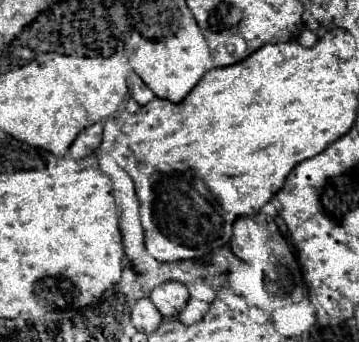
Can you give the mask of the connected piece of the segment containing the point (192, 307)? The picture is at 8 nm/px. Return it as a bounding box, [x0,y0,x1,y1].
[176,299,210,325]

